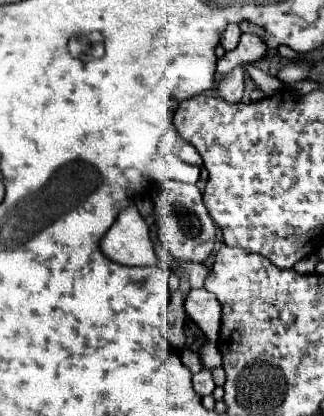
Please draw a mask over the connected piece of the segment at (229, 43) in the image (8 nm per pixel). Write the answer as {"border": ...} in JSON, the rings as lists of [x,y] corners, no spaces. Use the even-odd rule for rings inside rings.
{"border":[[[237,24],[227,26],[227,30],[225,30],[223,36],[221,36],[221,46],[223,46],[225,50],[233,50],[233,48],[237,46],[237,42],[239,42],[239,36],[241,36],[241,30],[239,30]]]}

